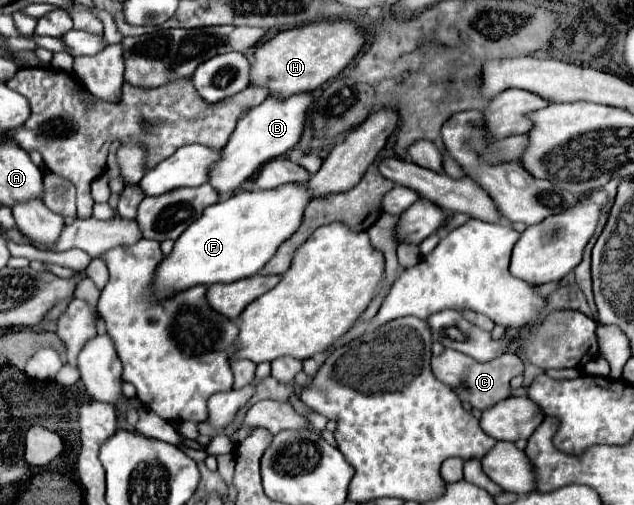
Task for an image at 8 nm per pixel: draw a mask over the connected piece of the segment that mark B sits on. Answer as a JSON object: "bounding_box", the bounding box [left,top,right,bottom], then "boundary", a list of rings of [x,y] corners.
{"bounding_box":[209,92,313,194],"boundary":[[[301,92],[293,94],[289,98],[277,98],[277,96],[267,96],[267,100],[255,108],[251,108],[237,124],[231,140],[223,148],[223,158],[219,164],[211,168],[211,180],[209,184],[217,188],[217,192],[231,194],[237,190],[247,178],[251,178],[263,164],[265,160],[273,160],[287,150],[291,150],[303,134],[305,128],[305,118],[307,110],[313,104],[313,94],[311,92]]]}

